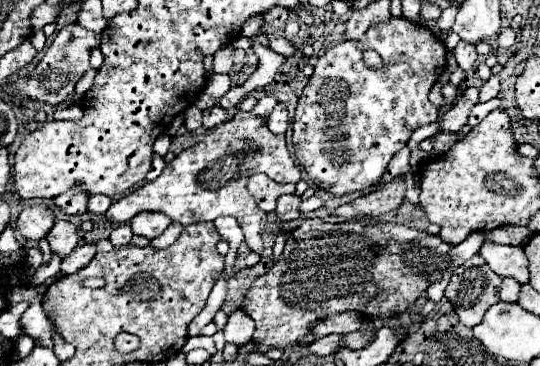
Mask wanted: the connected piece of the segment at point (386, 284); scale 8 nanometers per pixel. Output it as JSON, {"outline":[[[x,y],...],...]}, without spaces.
{"outline":[[[304,219],[304,223],[288,235],[278,263],[252,283],[248,299],[244,299],[244,313],[256,323],[254,343],[264,349],[294,345],[308,333],[312,321],[346,311],[356,311],[362,317],[396,317],[414,307],[418,297],[434,281],[442,279],[442,273],[452,261],[450,249],[452,245],[442,241],[438,235],[416,231],[406,225],[364,225],[356,221],[324,223],[322,219]]]}

